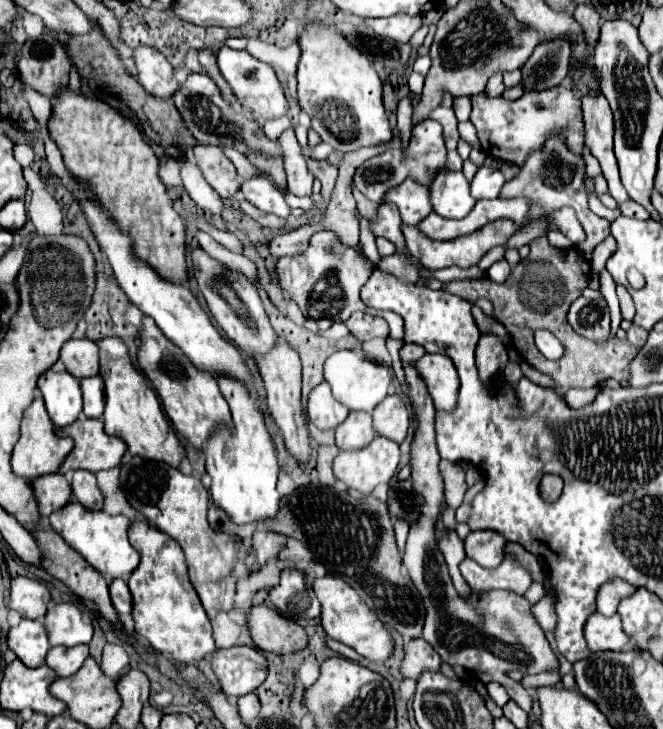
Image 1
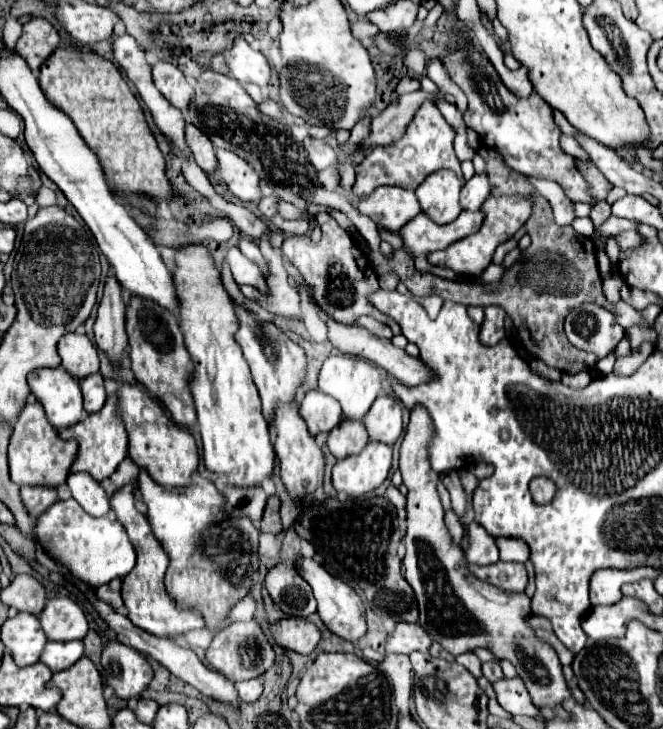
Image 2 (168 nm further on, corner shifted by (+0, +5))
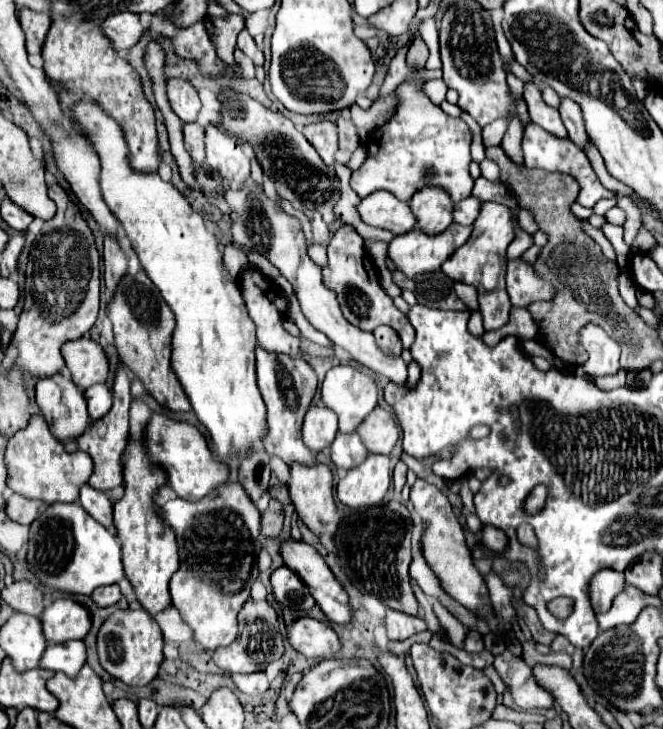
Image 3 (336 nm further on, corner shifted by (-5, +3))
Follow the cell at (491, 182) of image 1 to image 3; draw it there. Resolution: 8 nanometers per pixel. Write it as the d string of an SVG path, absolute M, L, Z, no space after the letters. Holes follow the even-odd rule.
M467 197L463 201L459 201L455 205L455 213L453 213L453 219L455 223L461 223L461 225L473 225L475 219L479 217L479 207L481 207L481 201L477 197Z

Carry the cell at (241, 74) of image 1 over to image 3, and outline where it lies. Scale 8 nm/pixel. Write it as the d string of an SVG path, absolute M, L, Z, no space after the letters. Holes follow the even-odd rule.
M243 29L243 31L239 33L239 37L237 37L237 47L239 47L247 57L251 57L255 65L263 65L263 53L261 53L261 49L255 45L255 41L253 41L253 37L247 33L247 29Z

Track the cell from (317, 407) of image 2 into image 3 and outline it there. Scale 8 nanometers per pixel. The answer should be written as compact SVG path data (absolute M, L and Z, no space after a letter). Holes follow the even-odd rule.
M311 407L303 421L303 443L311 451L323 451L337 435L337 417L327 407Z

